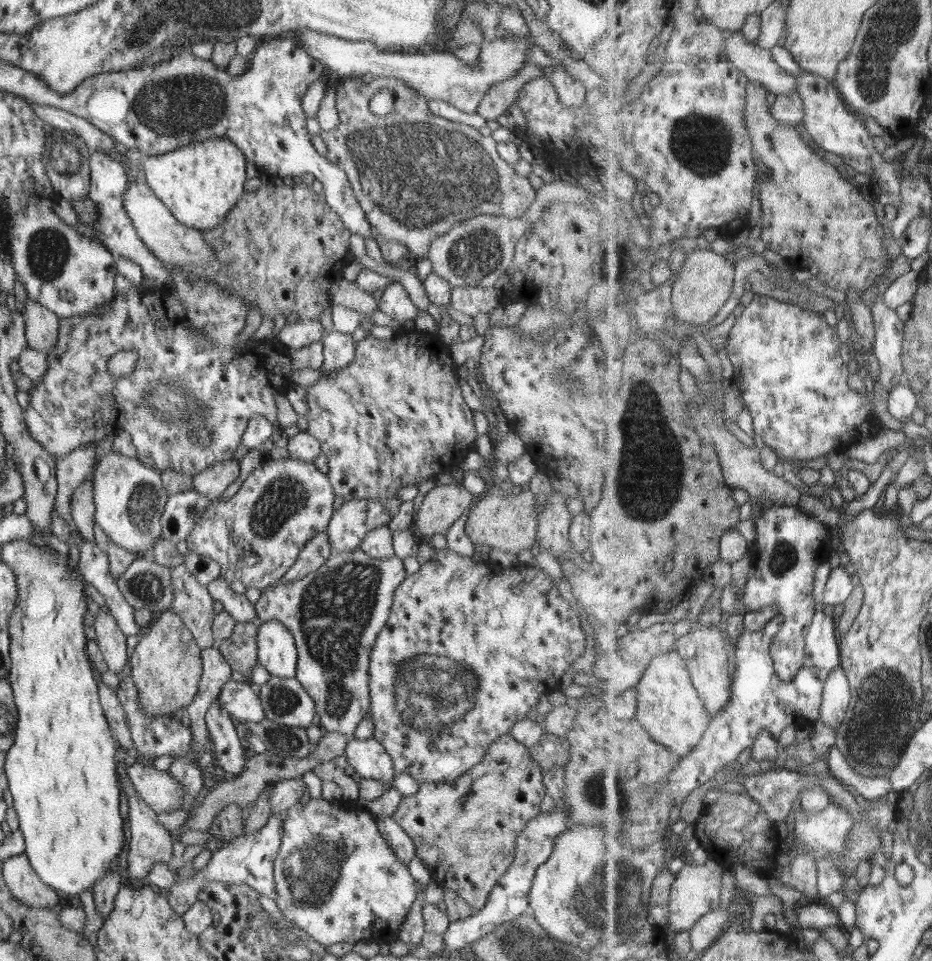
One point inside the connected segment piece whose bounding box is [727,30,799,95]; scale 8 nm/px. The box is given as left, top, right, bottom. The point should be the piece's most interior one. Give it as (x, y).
(759, 63)

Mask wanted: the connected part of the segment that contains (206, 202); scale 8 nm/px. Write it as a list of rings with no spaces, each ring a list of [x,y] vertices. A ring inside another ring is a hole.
[[[214,137],[190,143],[158,156],[142,159],[143,178],[167,209],[187,227],[202,230],[214,228],[245,191],[246,163],[244,153],[230,140]]]

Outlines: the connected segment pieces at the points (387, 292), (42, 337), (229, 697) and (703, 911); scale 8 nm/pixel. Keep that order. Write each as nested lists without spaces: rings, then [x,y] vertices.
[[[394,281],[384,290],[379,302],[379,310],[403,323],[405,320],[414,319],[420,310],[408,297],[408,292],[401,283]]]
[[[27,298],[22,313],[26,323],[27,346],[48,355],[56,348],[60,317],[31,298]]]
[[[228,679],[221,688],[217,700],[234,720],[260,722],[265,718],[260,697],[244,682]]]
[[[710,859],[702,865],[686,864],[679,872],[678,880],[674,886],[673,901],[670,908],[670,926],[676,931],[692,930],[700,922],[700,919],[722,906],[722,890],[724,880],[722,876],[726,872],[724,865],[717,860]]]

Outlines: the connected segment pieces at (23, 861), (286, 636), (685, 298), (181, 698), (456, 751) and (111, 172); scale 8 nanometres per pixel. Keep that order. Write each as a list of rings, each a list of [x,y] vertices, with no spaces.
[[[24,854],[5,859],[2,863],[2,873],[10,893],[18,901],[34,908],[57,910],[60,907],[60,894],[42,882]]]
[[[278,620],[257,627],[257,660],[269,674],[289,679],[296,674],[297,648],[289,628]]]
[[[699,246],[689,254],[686,266],[674,281],[675,317],[695,325],[705,325],[710,320],[714,320],[722,312],[726,302],[732,298],[734,288],[737,287],[734,286],[736,284],[736,266],[714,247],[705,249]]]
[[[166,609],[162,611],[160,617],[150,626],[143,629],[138,644],[135,646],[135,651],[132,652],[130,659],[131,677],[136,685],[139,697],[137,701],[141,710],[153,716],[161,716],[161,714],[174,714],[178,708],[186,708],[196,696],[199,680],[203,671],[201,659],[201,648],[196,644],[195,638],[182,623],[182,620],[174,610]]]
[[[436,549],[436,559],[421,563],[420,569],[408,575],[396,589],[390,607],[390,617],[378,634],[375,645],[369,656],[369,693],[370,712],[373,720],[373,738],[378,740],[392,759],[396,774],[406,773],[412,776],[417,784],[425,782],[437,783],[462,776],[468,769],[480,763],[489,746],[526,714],[536,707],[540,698],[549,691],[559,687],[563,671],[577,662],[580,655],[589,655],[588,632],[581,618],[576,614],[568,601],[563,600],[552,579],[540,578],[536,568],[528,568],[528,576],[524,578],[524,567],[519,565],[510,568],[488,560],[478,561],[475,557],[460,556],[451,550]]]
[[[92,150],[89,153],[89,177],[91,180],[91,187],[88,198],[99,208],[99,220],[92,224],[94,227],[95,234],[94,240],[102,243],[107,249],[108,252],[111,252],[113,255],[122,255],[126,258],[132,259],[134,262],[137,262],[141,266],[141,271],[150,278],[153,282],[153,289],[162,289],[169,288],[169,284],[173,282],[172,275],[170,274],[170,269],[167,268],[163,262],[156,258],[149,248],[140,240],[140,237],[137,235],[136,229],[130,220],[130,217],[127,215],[123,205],[123,194],[126,190],[126,184],[128,184],[128,174],[122,163],[116,161],[112,153],[104,152],[103,150]]]

